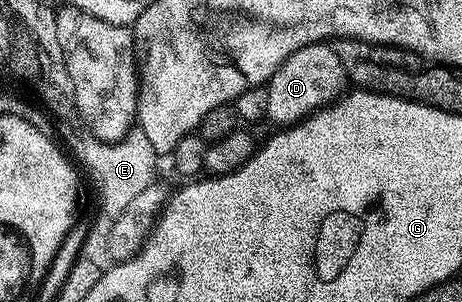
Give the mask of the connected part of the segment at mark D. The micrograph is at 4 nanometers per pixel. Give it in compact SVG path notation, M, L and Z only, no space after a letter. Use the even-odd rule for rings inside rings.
M326 43L300 47L300 51L292 51L292 55L288 55L284 63L280 63L280 67L264 86L268 95L266 117L274 120L278 127L296 125L317 113L319 109L334 104L343 96L347 85L344 67L340 65L333 47Z

